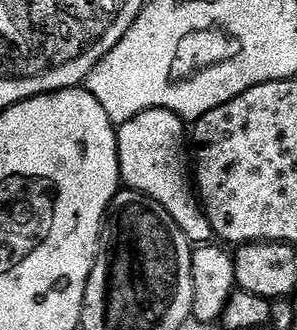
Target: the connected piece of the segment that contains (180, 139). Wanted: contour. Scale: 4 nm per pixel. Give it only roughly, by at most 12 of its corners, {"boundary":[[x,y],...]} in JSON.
{"boundary":[[152,109],[117,128],[118,169],[192,245],[216,236],[192,182],[188,127]]}

